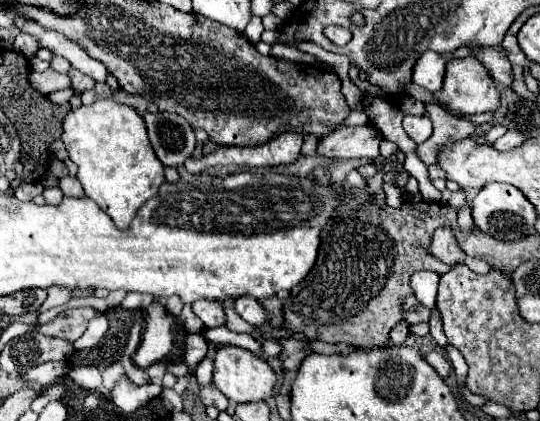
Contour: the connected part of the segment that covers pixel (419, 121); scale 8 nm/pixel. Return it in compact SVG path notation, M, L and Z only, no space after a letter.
M404 115L404 131L414 139L416 143L424 143L432 135L432 121L424 115Z

